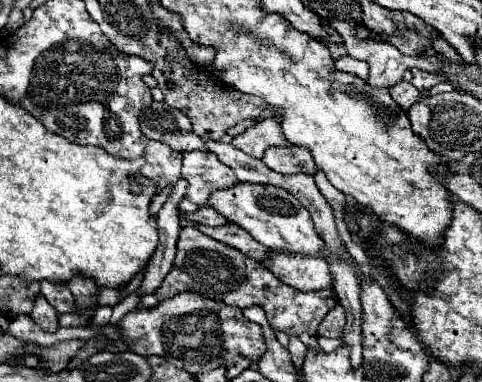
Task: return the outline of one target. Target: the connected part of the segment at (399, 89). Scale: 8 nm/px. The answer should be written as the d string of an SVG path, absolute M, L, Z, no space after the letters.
M409 81L395 83L395 87L389 87L389 93L405 111L409 111L409 107L421 99L421 91L413 87Z

